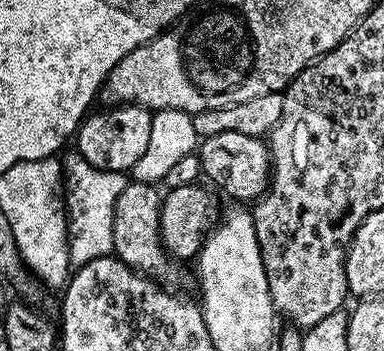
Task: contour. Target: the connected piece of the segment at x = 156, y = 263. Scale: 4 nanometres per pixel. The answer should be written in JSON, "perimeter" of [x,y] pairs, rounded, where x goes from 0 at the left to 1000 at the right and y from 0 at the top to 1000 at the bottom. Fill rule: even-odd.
{"perimeter":[[[331,516],[323,547],[302,570],[292,621],[297,724],[365,781],[404,798],[432,798],[451,775],[456,749],[432,718],[411,647],[414,533],[388,519]],[[453,755],[453,758],[451,758]]]}

